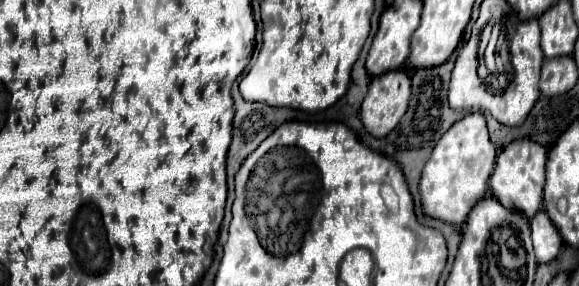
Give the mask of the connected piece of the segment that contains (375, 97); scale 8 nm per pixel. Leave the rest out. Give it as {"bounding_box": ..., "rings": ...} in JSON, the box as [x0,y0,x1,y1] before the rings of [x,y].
{"bounding_box":[360,70,410,138],"rings":[[[392,70],[372,78],[370,90],[362,102],[360,118],[374,138],[384,138],[394,130],[408,108],[410,78],[404,70]]]}

